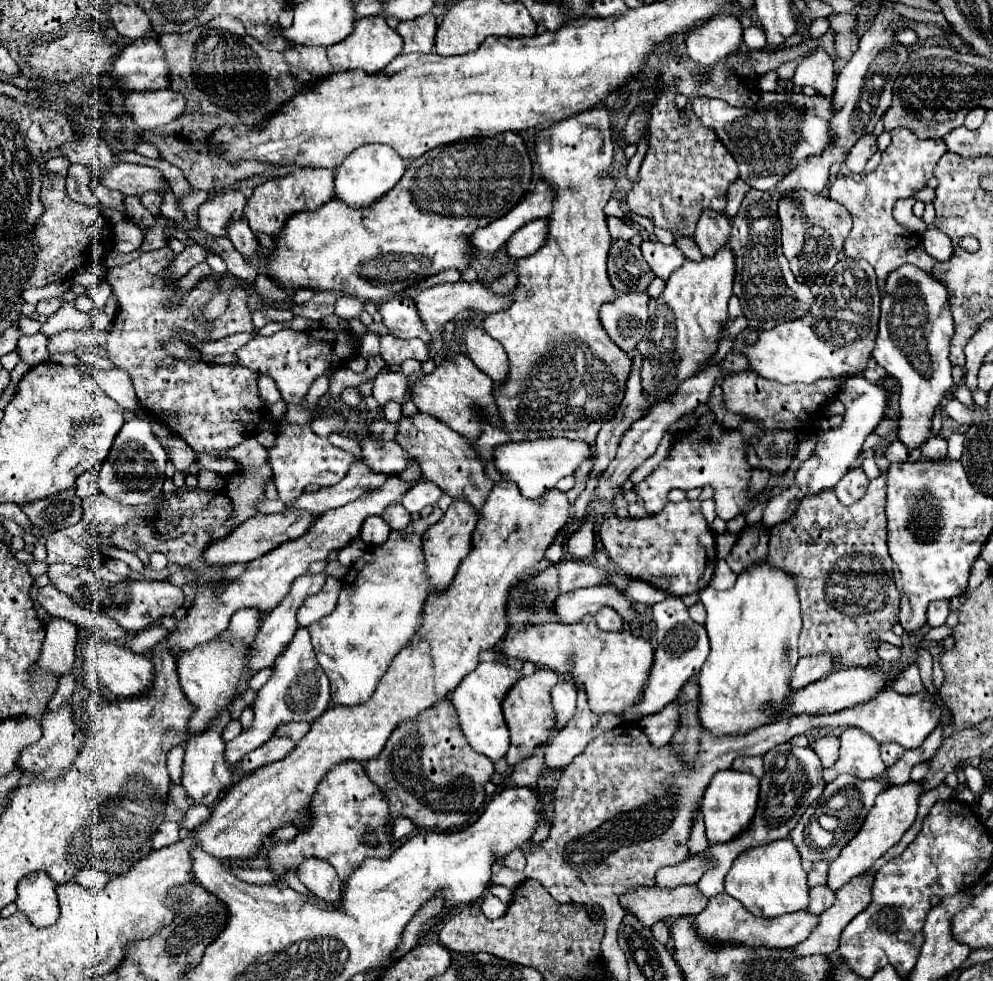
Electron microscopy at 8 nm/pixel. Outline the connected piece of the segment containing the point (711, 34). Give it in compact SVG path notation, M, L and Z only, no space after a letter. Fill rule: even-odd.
M721 14L687 34L687 56L709 68L741 48L743 28L735 16Z

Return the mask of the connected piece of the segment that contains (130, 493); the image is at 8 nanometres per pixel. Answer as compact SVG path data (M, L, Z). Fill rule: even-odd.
M137 420L125 422L125 426L121 428L121 432L115 438L113 448L115 450L111 450L105 462L99 466L101 492L119 504L123 504L123 500L127 500L127 506L149 504L163 490L165 464L167 464L163 448L159 448L155 440L151 440L151 424L137 422Z

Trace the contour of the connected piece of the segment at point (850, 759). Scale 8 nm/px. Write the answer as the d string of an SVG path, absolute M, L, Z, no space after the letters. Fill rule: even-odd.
M845 728L839 736L841 752L839 760L823 770L825 782L833 782L839 774L853 774L859 778L881 778L885 764L879 756L879 742L871 740L857 728Z

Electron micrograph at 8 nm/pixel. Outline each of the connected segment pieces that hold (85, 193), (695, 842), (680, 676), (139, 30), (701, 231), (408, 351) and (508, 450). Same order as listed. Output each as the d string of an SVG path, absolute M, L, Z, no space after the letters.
M71 164L69 168L69 176L67 176L67 192L75 202L93 206L97 202L93 190L91 190L91 176L89 170L79 166L79 164Z
M701 810L695 812L693 816L693 826L691 826L691 836L687 840L687 848L689 848L689 856L697 856L699 852L705 852L709 846L709 840L705 836L705 826L703 826L703 814Z
M667 598L663 602L657 602L653 606L653 622L657 624L657 644L655 644L655 658L653 658L653 666L649 670L649 678L643 690L643 698L625 708L623 710L623 720L625 722L639 722L645 716L657 714L659 710L663 710L669 702L677 700L683 684L699 674L707 654L709 654L709 638L703 626L695 624L689 614L683 610L683 602L681 598Z
M115 4L109 14L111 14L111 20L113 20L117 32L123 38L129 38L129 40L137 40L137 38L157 40L159 38L151 26L147 14L137 4Z
M707 210L697 222L695 242L701 248L703 256L711 258L717 254L719 248L723 248L729 242L729 232L731 232L729 218L713 210Z
M391 334L379 336L381 340L381 358L387 364L401 364L407 358L415 358L419 362L427 360L427 344L423 340L401 340Z
M539 438L539 440L525 440L525 442L511 442L511 444L499 444L493 452L493 464L497 472L505 478L517 484L523 498L535 500L547 490L555 488L555 484L571 476L577 466L589 456L589 446L575 440L563 440L563 438Z

